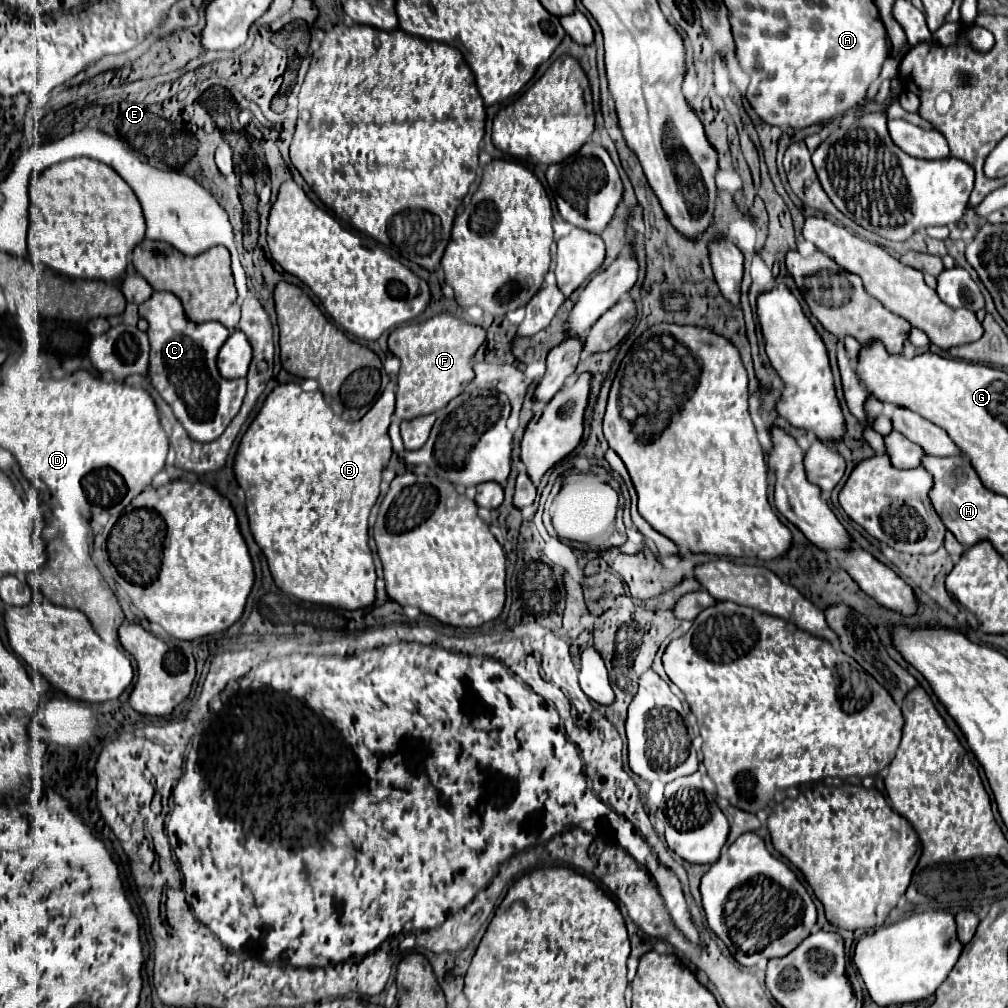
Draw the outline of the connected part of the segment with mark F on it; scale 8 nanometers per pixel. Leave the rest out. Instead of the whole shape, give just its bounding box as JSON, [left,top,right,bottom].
[388,314,486,420]

